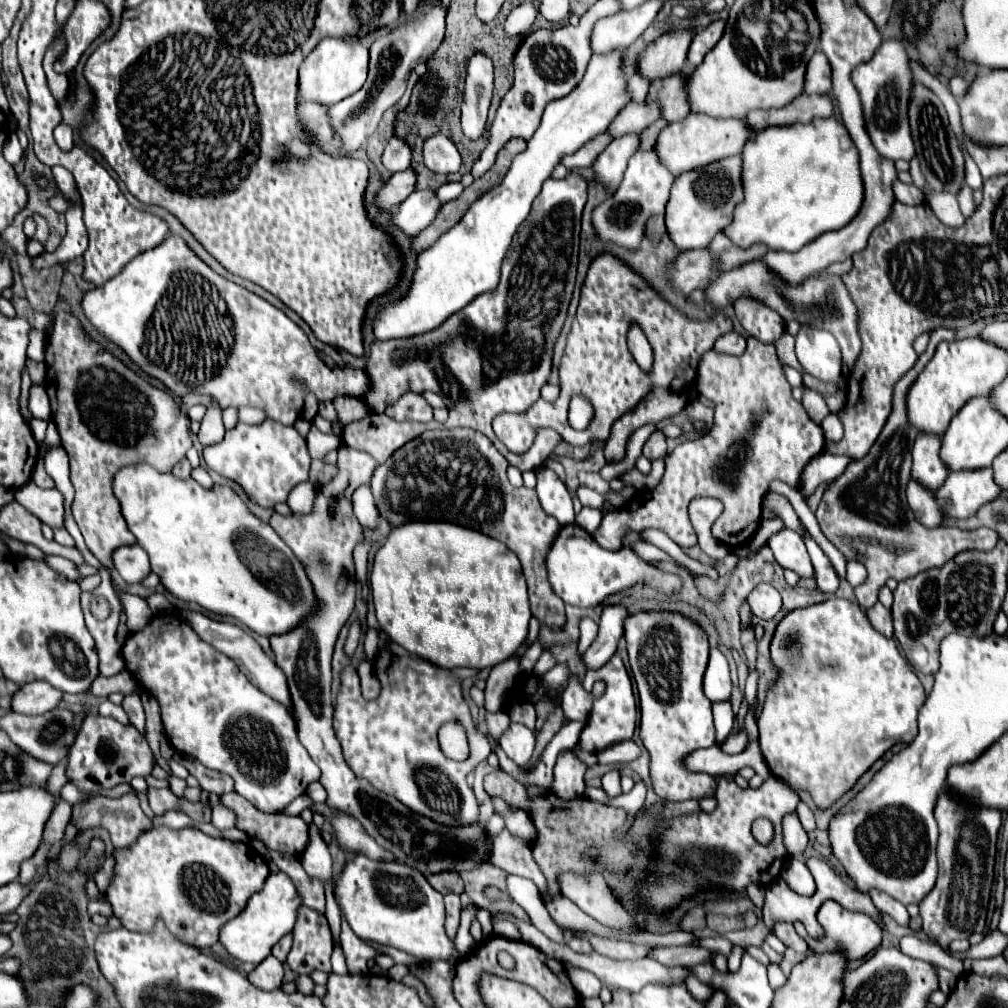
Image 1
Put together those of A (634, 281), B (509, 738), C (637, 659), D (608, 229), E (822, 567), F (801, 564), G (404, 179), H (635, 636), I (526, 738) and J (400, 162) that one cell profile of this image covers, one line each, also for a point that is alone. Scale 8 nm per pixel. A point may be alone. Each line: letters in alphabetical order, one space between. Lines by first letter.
A
B I
C H
D
E
F
G
J

